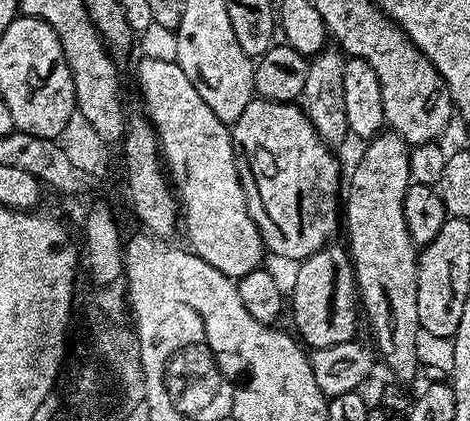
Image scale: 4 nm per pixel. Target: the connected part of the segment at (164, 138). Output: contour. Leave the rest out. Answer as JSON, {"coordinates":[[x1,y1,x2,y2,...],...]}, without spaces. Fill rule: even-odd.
{"coordinates":[[148,57,136,69,136,77,140,80,140,93,144,96,144,109,148,121,151,122,156,132,156,138,159,141,159,155,162,158,163,168,166,170,167,176,170,178,170,185,175,192,179,202,179,212,182,214,182,233,188,236,187,244,190,246,191,252,198,254,206,263,210,263,210,267,214,267,218,271,222,271,222,275,233,279,244,277,250,271,261,268,263,257,266,257,264,241,260,238,260,228,254,223,254,219,250,215,250,211,246,207,246,189,240,186,242,174,236,166,236,152,232,146,232,130,225,122,218,119,218,115,214,115,214,111,210,111,210,107,206,107,206,99,202,99,202,95,198,95,198,87,194,87,194,83,190,83,190,75,186,75,186,71,182,71,182,67,174,59,163,61,160,57]]}

